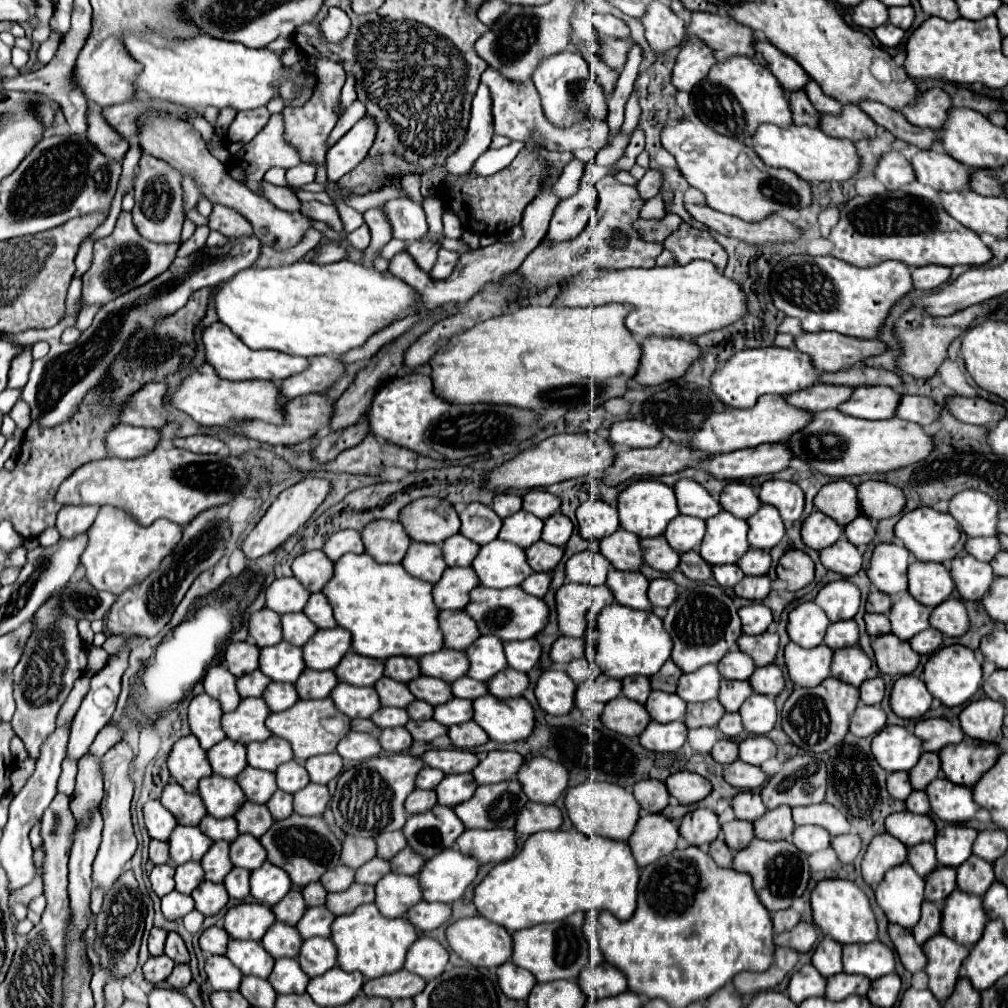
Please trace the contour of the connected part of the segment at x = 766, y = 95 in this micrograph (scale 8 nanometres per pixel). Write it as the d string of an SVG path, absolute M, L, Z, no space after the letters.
M740 55L724 63L716 63L710 69L704 85L692 91L690 105L702 123L712 127L716 133L728 135L746 145L750 145L756 129L762 123L774 123L778 127L792 125L792 111L778 79L774 79L774 75L766 71L766 67L762 67L758 61Z

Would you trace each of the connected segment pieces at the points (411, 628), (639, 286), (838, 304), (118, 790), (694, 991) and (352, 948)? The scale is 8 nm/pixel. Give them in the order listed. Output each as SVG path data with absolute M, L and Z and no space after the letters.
M346 553L334 563L334 575L330 583L322 587L328 603L332 605L334 619L338 627L350 631L352 635L352 651L364 657L386 659L392 655L408 655L420 659L422 655L436 653L444 647L442 633L438 629L438 609L432 601L432 585L428 581L416 579L404 571L402 565L380 565L370 555L362 553Z
M692 261L688 265L652 267L652 269L620 269L608 271L594 281L580 281L562 291L554 305L586 307L606 303L632 303L634 311L626 317L626 327L642 341L648 337L680 337L694 341L696 337L724 329L748 313L746 293L740 285L720 273L710 261Z
M790 255L774 265L770 279L770 295L774 305L788 317L798 317L804 331L836 331L860 339L876 339L890 309L914 289L908 265L900 261L882 261L880 265L860 269L840 261L836 257L812 257L812 255Z
M119 742L112 747L101 761L101 772L104 780L104 799L100 803L100 813L104 819L104 831L102 831L102 845L98 849L96 861L94 861L94 887L100 887L108 891L116 879L122 875L122 865L130 861L130 857L136 851L136 837L132 831L132 819L130 819L130 801L134 793L134 785L128 777L128 771L133 769L134 753L125 742Z
M698 847L674 849L670 855L644 867L638 885L636 913L628 921L620 921L608 911L602 911L598 917L598 939L604 959L626 975L630 991L660 997L670 1003L670 1007L706 1001L718 987L724 987L742 971L766 971L776 949L770 913L754 895L750 875L718 867L714 859Z
M372 903L358 907L350 915L336 917L330 933L330 941L336 947L336 965L344 971L360 971L366 979L376 979L402 969L406 951L416 939L416 929L410 927L404 917L386 919Z

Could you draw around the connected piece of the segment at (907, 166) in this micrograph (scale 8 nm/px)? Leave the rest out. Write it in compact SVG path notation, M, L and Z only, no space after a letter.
M886 153L876 167L876 179L882 181L888 191L894 191L916 181L916 173L904 153Z

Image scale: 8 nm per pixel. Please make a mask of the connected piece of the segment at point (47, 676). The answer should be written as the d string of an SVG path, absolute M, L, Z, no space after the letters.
M58 593L52 595L52 599L46 601L36 613L36 627L34 635L30 637L30 643L26 643L26 651L22 653L20 663L14 669L14 701L16 701L16 713L12 719L12 729L14 733L24 741L24 747L28 755L36 761L40 757L40 747L46 741L46 737L56 729L54 721L58 715L58 709L66 701L74 681L84 673L86 669L86 651L82 645L82 639L76 629L76 621L72 617L64 617L62 609L58 607Z

